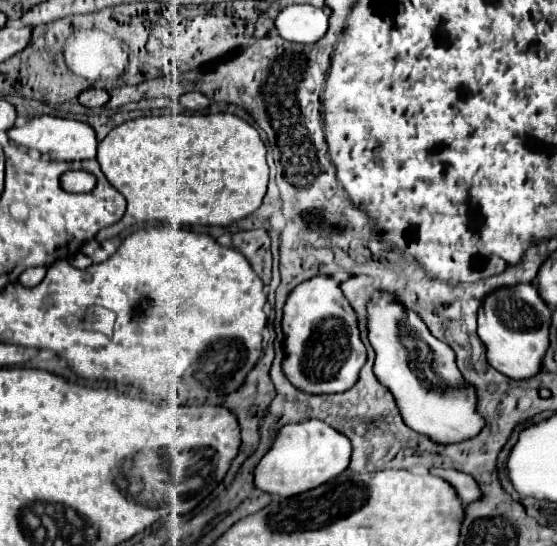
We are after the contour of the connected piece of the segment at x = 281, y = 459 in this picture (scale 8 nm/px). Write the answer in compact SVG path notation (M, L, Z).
M318 419L294 423L280 429L274 445L254 469L254 483L266 493L294 497L334 479L344 469L348 469L352 459L351 452L352 443L348 441L348 437L328 427L326 423L320 423Z

